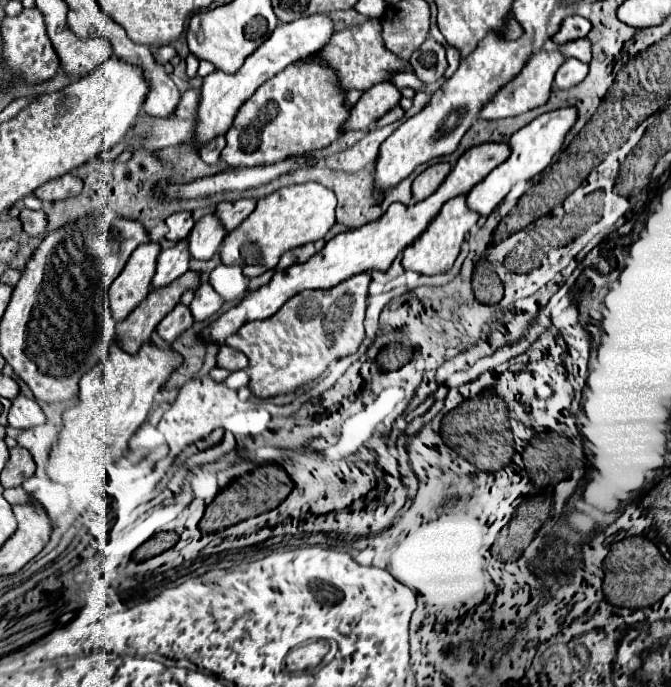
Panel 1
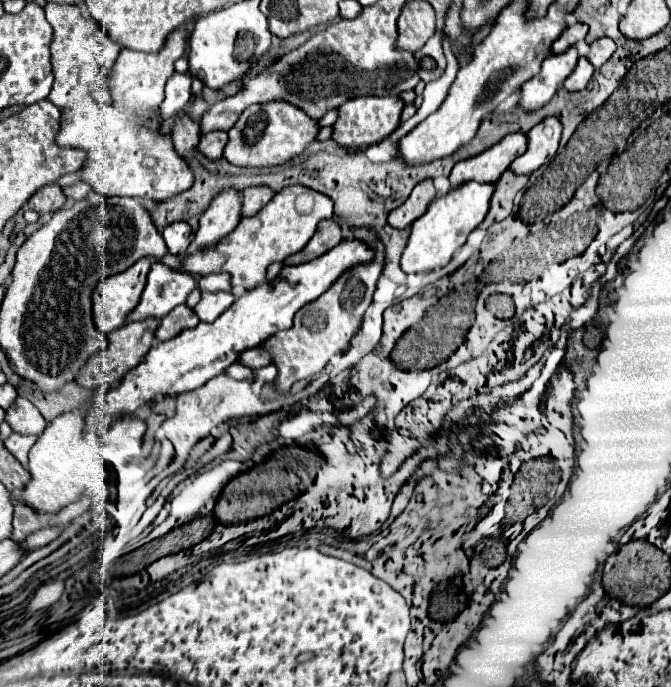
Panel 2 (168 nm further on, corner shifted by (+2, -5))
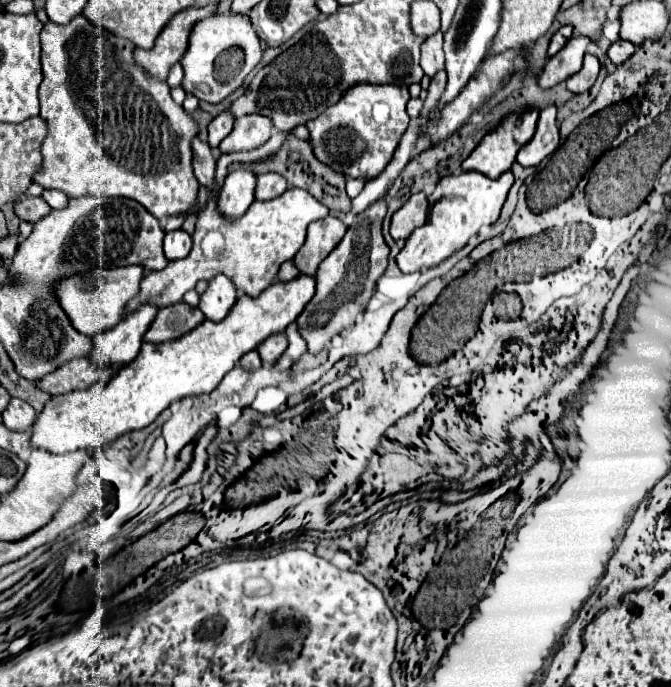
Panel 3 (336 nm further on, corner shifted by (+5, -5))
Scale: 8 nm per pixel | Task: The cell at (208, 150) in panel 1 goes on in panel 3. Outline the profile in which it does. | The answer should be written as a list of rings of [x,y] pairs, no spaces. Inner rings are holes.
[[[228,112],[218,114],[208,126],[208,146],[210,148],[218,148],[218,144],[230,134],[232,124],[234,124],[234,118]]]

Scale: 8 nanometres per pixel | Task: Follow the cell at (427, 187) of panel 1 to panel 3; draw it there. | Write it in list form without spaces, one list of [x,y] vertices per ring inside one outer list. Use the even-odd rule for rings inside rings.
[[[418,192],[414,196],[410,196],[410,200],[394,212],[392,222],[390,222],[390,234],[392,238],[398,240],[406,240],[410,236],[410,232],[416,226],[422,226],[426,222],[428,216],[428,198],[424,192]]]

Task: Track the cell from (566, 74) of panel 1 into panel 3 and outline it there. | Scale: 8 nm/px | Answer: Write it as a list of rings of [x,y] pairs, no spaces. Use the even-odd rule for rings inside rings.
[[[586,54],[586,56],[584,56],[584,66],[582,66],[582,70],[576,72],[576,74],[572,74],[572,76],[566,80],[566,88],[568,88],[570,92],[574,92],[574,94],[586,92],[586,90],[594,84],[598,72],[600,72],[600,62],[598,62],[598,58],[592,56],[592,54]]]

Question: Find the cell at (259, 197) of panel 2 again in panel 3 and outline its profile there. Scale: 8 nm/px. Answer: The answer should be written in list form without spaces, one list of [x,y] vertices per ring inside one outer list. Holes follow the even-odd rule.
[[[274,172],[260,174],[258,182],[256,182],[254,198],[256,200],[272,200],[272,198],[280,196],[286,188],[288,188],[288,182],[280,174],[274,174]]]

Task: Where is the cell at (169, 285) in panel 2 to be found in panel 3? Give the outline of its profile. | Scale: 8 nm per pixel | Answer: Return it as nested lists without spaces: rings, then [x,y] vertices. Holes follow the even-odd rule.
[[[152,302],[140,304],[134,312],[126,314],[120,324],[94,338],[94,350],[90,352],[90,358],[100,366],[132,362],[140,352],[144,334],[156,318],[158,310],[160,306]]]

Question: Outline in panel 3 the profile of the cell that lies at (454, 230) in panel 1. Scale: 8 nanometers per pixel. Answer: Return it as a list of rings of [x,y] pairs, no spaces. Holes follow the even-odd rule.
[[[462,172],[458,176],[442,178],[436,186],[436,190],[428,196],[430,202],[430,214],[424,226],[416,228],[400,254],[396,256],[396,262],[402,272],[416,272],[424,266],[436,266],[442,260],[450,258],[458,248],[466,246],[466,242],[488,224],[494,224],[500,216],[500,208],[506,200],[506,194],[514,182],[512,172],[504,172],[500,180],[490,180],[480,172]]]

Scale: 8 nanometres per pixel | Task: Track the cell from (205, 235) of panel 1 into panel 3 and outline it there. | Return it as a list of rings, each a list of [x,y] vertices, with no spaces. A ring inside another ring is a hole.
[[[248,170],[230,172],[218,194],[218,212],[228,220],[244,216],[248,206],[254,202],[254,188],[256,176],[252,172]]]

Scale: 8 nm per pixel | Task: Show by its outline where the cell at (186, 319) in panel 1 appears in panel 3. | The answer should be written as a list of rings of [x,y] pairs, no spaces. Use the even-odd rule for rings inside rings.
[[[176,302],[160,308],[152,328],[148,328],[146,342],[168,342],[184,336],[204,320],[204,314],[198,308],[188,306],[186,302]]]

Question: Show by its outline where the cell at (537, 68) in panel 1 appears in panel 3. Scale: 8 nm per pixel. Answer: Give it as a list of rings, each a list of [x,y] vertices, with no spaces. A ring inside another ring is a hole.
[[[572,36],[556,56],[546,60],[538,76],[538,86],[542,90],[548,90],[578,72],[582,68],[582,58],[588,44],[590,40],[586,36]]]

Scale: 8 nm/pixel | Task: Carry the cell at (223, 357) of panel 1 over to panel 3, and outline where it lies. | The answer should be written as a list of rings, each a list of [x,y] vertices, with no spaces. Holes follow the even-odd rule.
[[[274,334],[268,340],[264,340],[264,344],[260,344],[260,348],[256,348],[256,350],[258,350],[262,362],[274,364],[282,356],[282,352],[286,350],[286,346],[288,346],[286,336],[284,334]]]

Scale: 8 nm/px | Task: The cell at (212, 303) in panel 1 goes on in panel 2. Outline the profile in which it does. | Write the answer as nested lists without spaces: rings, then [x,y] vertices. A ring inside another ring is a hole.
[[[203,292],[201,302],[193,310],[203,322],[213,322],[233,304],[233,300],[235,296],[231,292]]]

